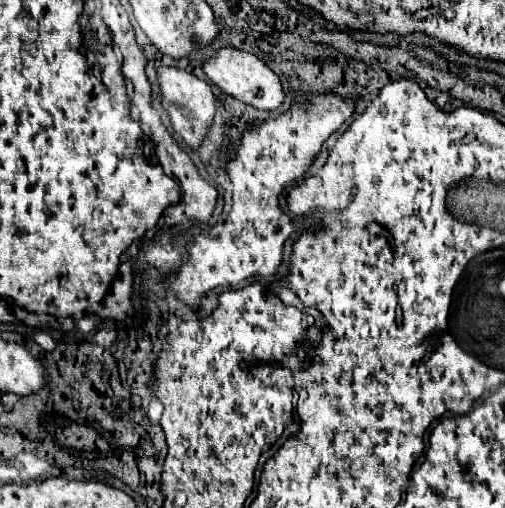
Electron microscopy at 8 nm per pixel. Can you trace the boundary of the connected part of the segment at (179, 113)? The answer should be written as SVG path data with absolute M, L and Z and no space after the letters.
M161 68L159 84L161 84L161 94L163 94L163 108L167 110L175 132L185 140L185 144L197 150L201 142L205 140L205 136L209 134L213 116L215 116L215 96L209 84L179 68Z

